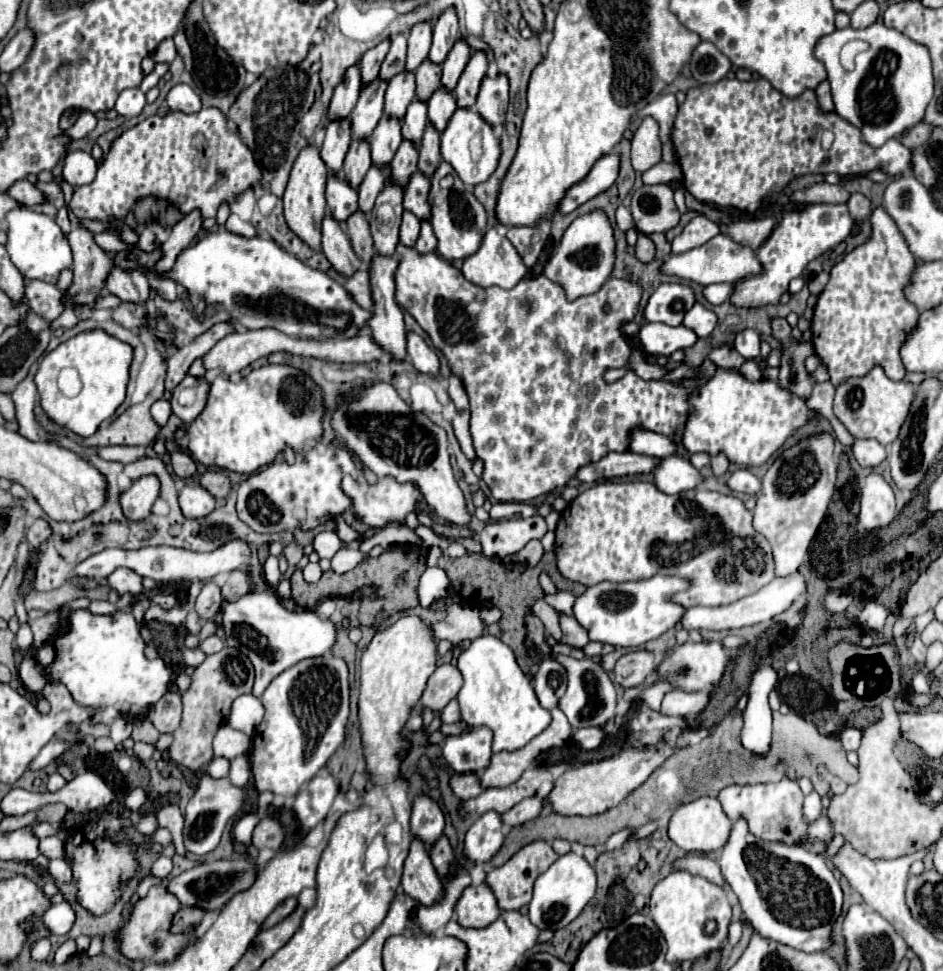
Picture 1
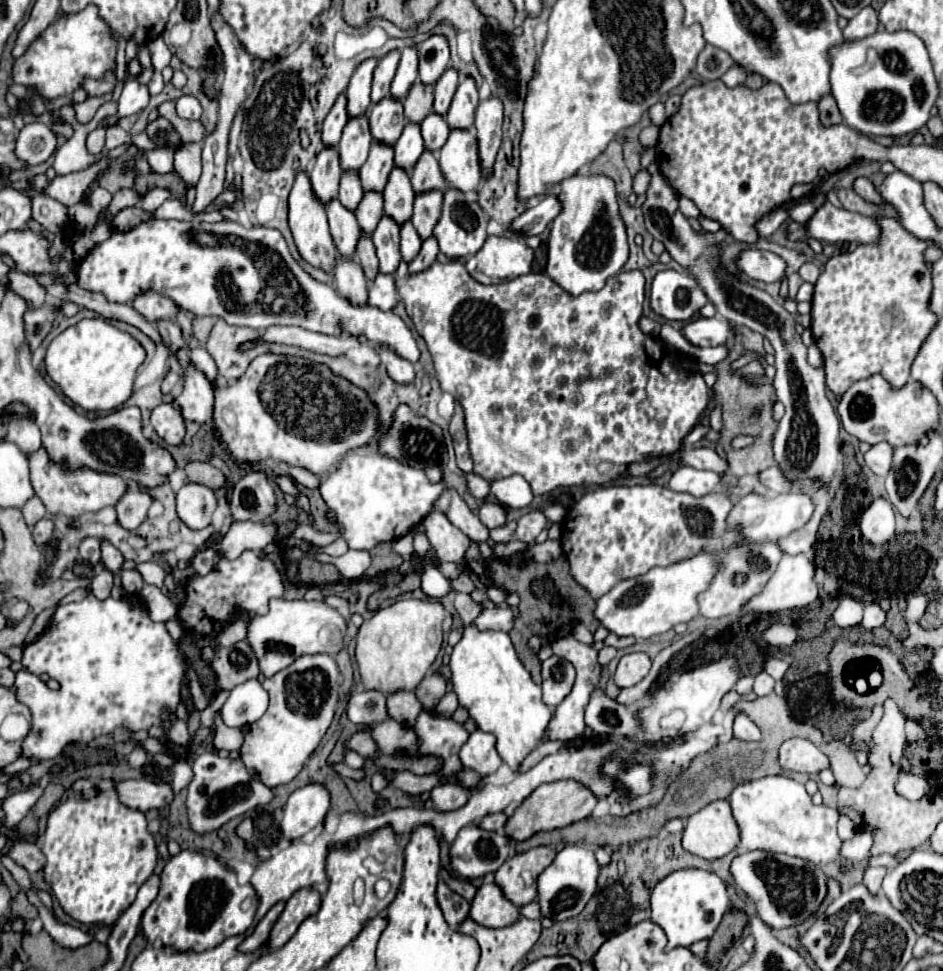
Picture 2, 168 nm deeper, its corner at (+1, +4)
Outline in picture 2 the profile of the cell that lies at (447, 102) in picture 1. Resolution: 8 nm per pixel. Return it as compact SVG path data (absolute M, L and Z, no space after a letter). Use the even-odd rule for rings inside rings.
M431 112L423 122L421 122L421 134L423 134L423 142L425 142L425 148L435 152L439 150L445 140L447 140L447 134L449 134L449 126L447 126L447 120L441 116L441 114L435 114Z

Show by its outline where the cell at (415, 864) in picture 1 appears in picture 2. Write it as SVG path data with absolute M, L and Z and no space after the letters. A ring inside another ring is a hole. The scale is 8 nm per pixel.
M441 880L437 884L437 902L439 902L439 908L441 908L443 918L445 918L447 924L459 924L459 922L463 922L463 918L469 912L469 902L463 896L455 894Z

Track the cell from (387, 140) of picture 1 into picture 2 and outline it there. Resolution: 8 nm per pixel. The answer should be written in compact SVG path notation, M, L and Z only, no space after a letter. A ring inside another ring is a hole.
M373 140L369 158L359 170L363 190L365 192L369 192L369 190L381 192L385 188L387 174L391 172L391 168L393 168L393 146L383 146L383 142Z

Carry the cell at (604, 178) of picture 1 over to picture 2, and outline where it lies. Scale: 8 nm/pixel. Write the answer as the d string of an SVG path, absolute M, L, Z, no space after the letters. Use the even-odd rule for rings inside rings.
M557 194L545 196L537 206L527 208L519 218L515 218L515 222L511 224L511 230L515 234L519 234L521 230L525 236L541 234L547 228L547 224L559 214L559 210L561 210L559 196Z

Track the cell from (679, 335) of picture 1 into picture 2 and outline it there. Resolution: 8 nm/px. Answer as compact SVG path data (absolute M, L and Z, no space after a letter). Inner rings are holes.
M693 318L683 326L683 336L695 346L719 346L731 338L731 326L725 318Z

